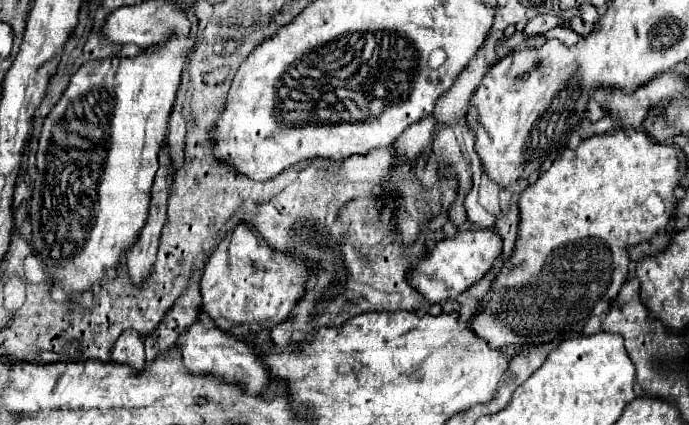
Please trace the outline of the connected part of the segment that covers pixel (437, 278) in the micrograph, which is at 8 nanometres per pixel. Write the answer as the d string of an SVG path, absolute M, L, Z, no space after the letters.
M490 229L458 231L454 237L444 237L442 241L438 241L434 249L414 261L416 267L408 271L408 283L412 283L412 287L416 287L420 295L424 295L424 299L428 299L430 303L442 303L464 293L472 283L484 277L484 273L500 255L500 249L500 237Z

